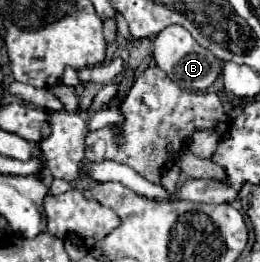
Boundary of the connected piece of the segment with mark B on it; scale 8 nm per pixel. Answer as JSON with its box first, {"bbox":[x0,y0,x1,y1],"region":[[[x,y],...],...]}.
{"bbox":[152,25,222,91],"region":[[[170,25],[166,29],[162,29],[156,37],[154,37],[154,51],[152,51],[152,57],[156,61],[156,65],[166,71],[166,75],[178,83],[178,87],[186,89],[186,91],[204,91],[208,89],[216,77],[220,75],[222,71],[222,61],[212,55],[208,49],[200,47],[194,37],[182,27],[182,25]]]}

